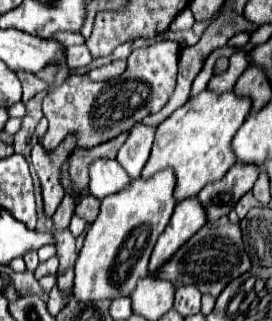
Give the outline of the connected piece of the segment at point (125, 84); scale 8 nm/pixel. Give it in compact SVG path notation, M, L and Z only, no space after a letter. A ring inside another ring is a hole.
M160 40L148 48L136 48L130 58L128 58L128 68L122 76L110 78L106 82L92 82L88 76L80 74L70 74L60 86L50 90L44 100L42 100L42 112L48 118L48 130L46 134L38 140L46 152L56 150L68 134L76 136L76 148L94 148L102 142L108 142L116 138L118 134L130 130L136 122L146 118L148 114L154 114L164 108L168 102L170 94L174 92L174 82L176 82L176 72L178 72L178 56L180 56L180 46L174 40Z

